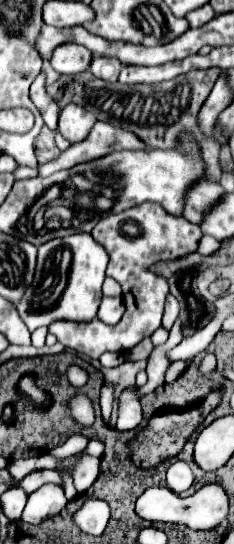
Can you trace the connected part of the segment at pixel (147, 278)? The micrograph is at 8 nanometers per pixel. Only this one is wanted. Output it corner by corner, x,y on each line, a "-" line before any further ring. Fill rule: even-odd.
140,204
120,214
110,214
102,218
94,230
90,232
92,238
102,244
110,256
110,270
108,276
116,278
124,288
124,304
126,312
120,324
106,326
104,322
88,322
88,324
72,324
72,322
56,322
50,324
50,332
70,350
86,354
92,360
98,360
104,352
128,352
140,340
154,334
160,328
164,302
168,296
168,282
164,276
148,272
148,266
159,261
178,260
198,250
198,242
202,240
202,230
186,218
174,218
160,208
160,204

